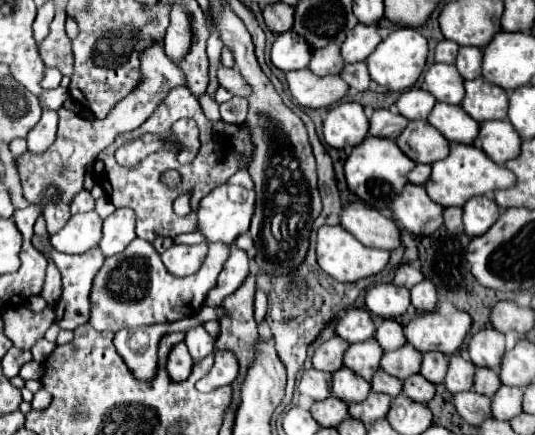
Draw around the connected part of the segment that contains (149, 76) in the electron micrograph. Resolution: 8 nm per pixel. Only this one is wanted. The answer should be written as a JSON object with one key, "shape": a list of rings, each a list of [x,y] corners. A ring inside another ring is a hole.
{"shape":[[[154,40],[142,54],[140,54],[140,82],[136,86],[136,90],[132,90],[126,98],[122,98],[104,120],[94,120],[88,122],[84,118],[80,118],[78,114],[74,114],[72,110],[60,108],[60,124],[58,124],[58,138],[54,142],[54,146],[50,146],[48,152],[34,156],[30,152],[26,152],[22,156],[22,160],[18,158],[18,174],[22,180],[22,190],[24,190],[24,198],[30,204],[44,204],[44,216],[46,216],[46,228],[50,234],[56,234],[66,220],[70,218],[70,200],[72,196],[84,188],[84,174],[86,174],[86,166],[92,164],[96,160],[96,156],[114,142],[114,138],[118,134],[124,132],[132,132],[136,130],[140,124],[144,124],[144,120],[154,112],[154,108],[158,106],[158,102],[168,94],[170,88],[182,86],[186,84],[184,74],[174,66],[174,62],[170,62],[170,58],[166,58],[166,52],[162,50],[162,40]],[[48,186],[56,186],[58,190],[58,200],[56,202],[46,202],[44,194],[48,190]]]}

